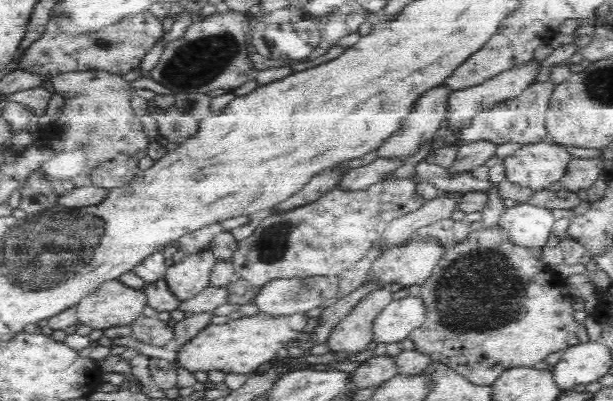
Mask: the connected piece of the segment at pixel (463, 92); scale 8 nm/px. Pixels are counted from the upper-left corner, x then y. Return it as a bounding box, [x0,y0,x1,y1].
[447,61,540,129]

